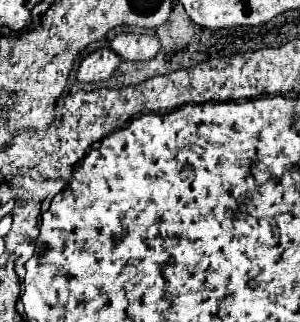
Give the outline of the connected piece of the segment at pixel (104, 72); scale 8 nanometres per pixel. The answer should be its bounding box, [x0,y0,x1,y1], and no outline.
[77,48,121,82]

